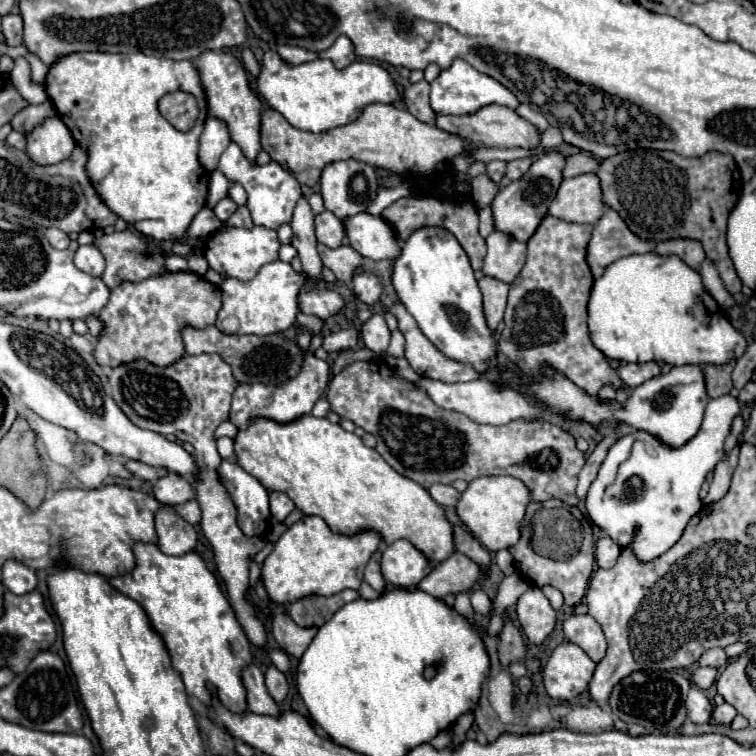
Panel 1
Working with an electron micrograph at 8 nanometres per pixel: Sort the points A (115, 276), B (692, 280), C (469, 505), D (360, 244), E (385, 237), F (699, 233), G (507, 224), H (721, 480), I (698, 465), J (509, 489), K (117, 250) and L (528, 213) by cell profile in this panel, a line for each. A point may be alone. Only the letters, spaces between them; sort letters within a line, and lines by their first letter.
A K
B
C J
D E
F
G L
H
I

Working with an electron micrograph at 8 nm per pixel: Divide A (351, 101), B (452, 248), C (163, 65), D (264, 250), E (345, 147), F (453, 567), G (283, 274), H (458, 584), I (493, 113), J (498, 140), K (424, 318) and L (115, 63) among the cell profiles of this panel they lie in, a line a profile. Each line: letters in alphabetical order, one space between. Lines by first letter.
A
B K
C L
D
E
F H
G
I J

